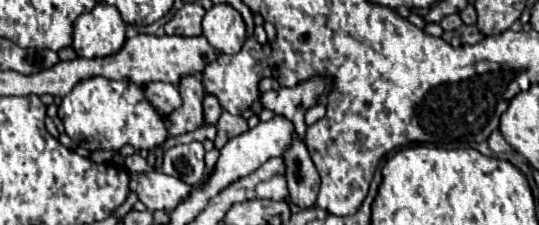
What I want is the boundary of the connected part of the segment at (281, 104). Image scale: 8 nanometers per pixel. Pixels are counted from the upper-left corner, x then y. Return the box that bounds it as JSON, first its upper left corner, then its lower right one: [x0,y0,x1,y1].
[260,78,330,140]

